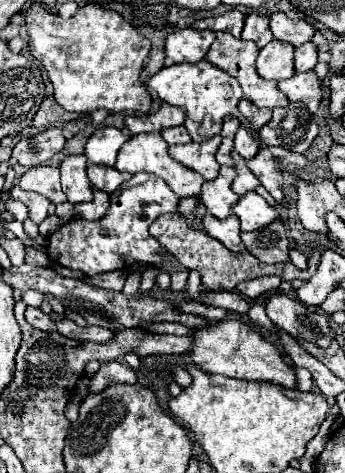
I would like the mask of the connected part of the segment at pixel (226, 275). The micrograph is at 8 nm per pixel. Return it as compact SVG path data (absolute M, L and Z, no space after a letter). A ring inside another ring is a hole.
M162 214L152 226L150 226L150 234L156 236L162 246L172 252L182 266L190 268L190 270L198 270L200 276L202 276L202 284L206 290L212 290L212 292L220 292L220 290L236 290L236 286L244 280L252 280L252 278L258 278L258 276L270 276L270 274L276 274L276 276L282 276L284 280L294 280L294 278L302 278L302 280L308 280L312 278L312 274L316 272L318 268L318 258L322 256L322 250L312 250L308 252L308 268L306 270L296 270L294 274L288 274L286 270L286 264L264 264L264 262L258 262L258 258L254 258L250 252L244 252L244 254L236 254L236 252L230 252L222 242L218 242L216 238L204 234L204 232L198 232L198 230L192 230L186 226L186 220L184 216L180 214Z

